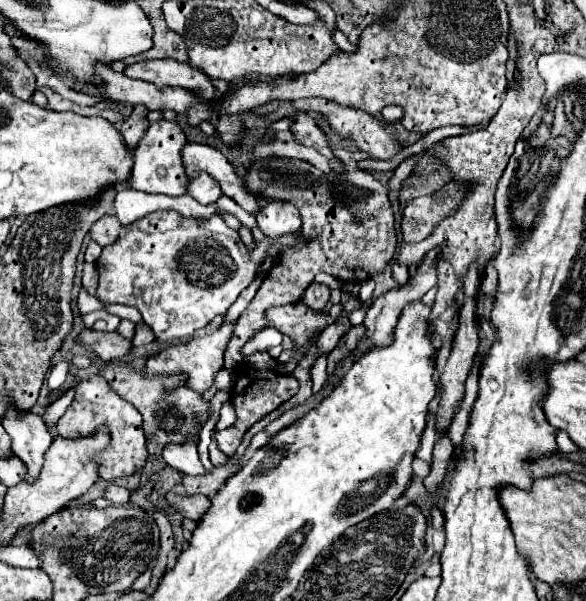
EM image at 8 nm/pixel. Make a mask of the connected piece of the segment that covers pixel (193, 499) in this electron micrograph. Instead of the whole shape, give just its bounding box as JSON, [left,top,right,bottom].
[166,493,210,521]

